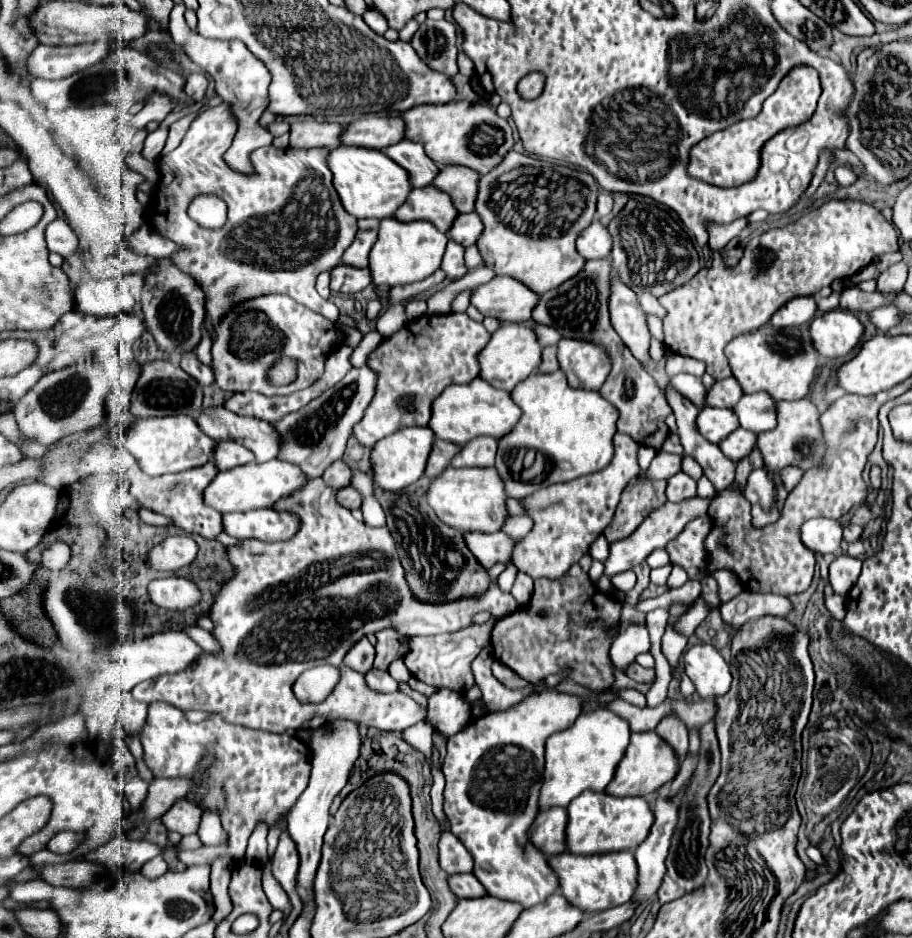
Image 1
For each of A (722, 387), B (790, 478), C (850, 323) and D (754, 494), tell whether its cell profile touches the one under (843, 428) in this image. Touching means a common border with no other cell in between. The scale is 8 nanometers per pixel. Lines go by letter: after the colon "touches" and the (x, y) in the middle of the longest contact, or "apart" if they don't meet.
A: apart
B: touches (798, 481)
C: apart
D: touches (741, 495)

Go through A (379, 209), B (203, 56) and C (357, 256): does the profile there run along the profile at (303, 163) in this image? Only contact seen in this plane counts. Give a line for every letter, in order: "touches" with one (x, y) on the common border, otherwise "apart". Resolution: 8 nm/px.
A: touches (336, 189)
B: touches (248, 156)
C: touches (347, 246)

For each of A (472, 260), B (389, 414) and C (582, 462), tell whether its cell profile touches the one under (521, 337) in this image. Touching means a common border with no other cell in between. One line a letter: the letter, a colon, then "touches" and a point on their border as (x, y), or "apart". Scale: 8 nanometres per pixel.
A: apart
B: touches (478, 353)
C: touches (523, 379)

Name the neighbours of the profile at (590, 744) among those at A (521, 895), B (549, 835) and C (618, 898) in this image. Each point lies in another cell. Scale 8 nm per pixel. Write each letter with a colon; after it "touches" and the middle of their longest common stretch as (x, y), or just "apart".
A: touches (544, 757)
B: touches (553, 806)
C: apart

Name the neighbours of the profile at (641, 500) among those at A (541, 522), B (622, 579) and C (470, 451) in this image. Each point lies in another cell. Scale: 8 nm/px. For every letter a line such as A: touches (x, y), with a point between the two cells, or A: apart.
A: touches (619, 500)
B: apart
C: apart

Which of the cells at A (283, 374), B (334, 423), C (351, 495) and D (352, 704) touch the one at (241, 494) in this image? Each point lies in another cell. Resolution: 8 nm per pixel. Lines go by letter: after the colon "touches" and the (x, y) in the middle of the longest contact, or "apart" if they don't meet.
A: apart
B: touches (294, 464)
C: apart
D: touches (291, 493)

